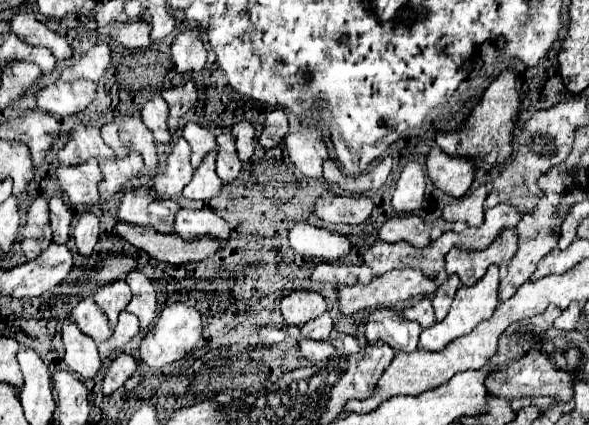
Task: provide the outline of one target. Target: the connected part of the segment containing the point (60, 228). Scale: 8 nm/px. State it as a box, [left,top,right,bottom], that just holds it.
[49,197,71,243]

